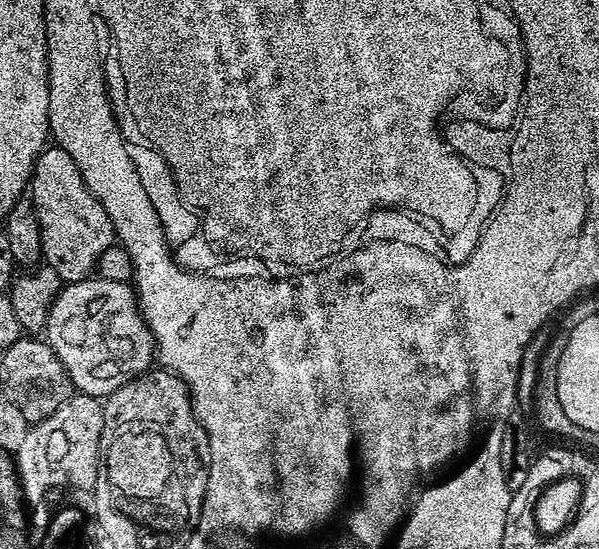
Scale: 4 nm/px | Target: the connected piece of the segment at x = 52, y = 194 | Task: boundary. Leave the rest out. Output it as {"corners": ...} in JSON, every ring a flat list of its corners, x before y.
{"corners":[[55,144,41,152,32,173,30,201,42,232,43,261,58,272,61,283,93,277,100,257,114,244,114,231,106,208,85,186,70,152]]}

